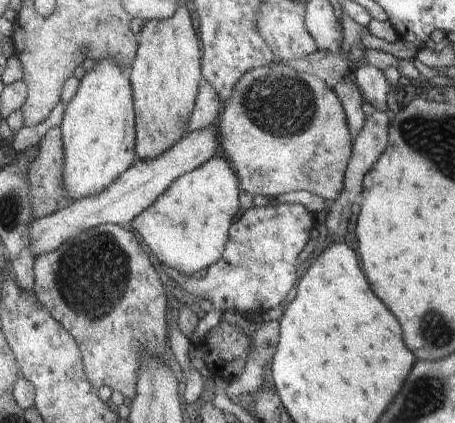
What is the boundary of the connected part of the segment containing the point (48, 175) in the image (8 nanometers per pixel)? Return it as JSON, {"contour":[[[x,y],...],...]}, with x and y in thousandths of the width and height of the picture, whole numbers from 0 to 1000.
{"contour":[[[112,300],[79,336],[84,345],[81,371],[75,376],[68,409],[64,409],[64,442],[68,442],[68,480],[73,480],[73,511],[97,515],[116,508],[147,485],[147,447],[138,428],[138,395],[143,395],[143,343],[138,343],[138,310],[134,300]]]}

